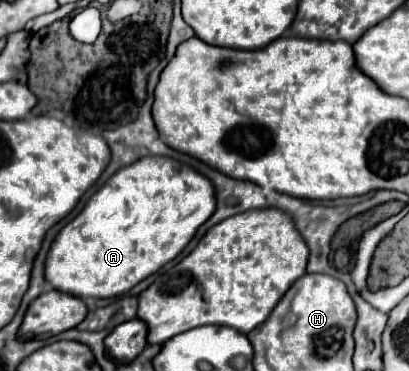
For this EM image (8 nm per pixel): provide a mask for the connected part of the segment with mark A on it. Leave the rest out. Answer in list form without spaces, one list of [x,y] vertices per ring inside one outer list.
[[[145,156],[117,170],[105,186],[91,196],[79,216],[57,234],[45,264],[47,282],[51,288],[77,298],[111,298],[129,292],[135,284],[179,256],[197,228],[209,220],[217,208],[217,194],[213,188],[209,178],[167,156]]]

